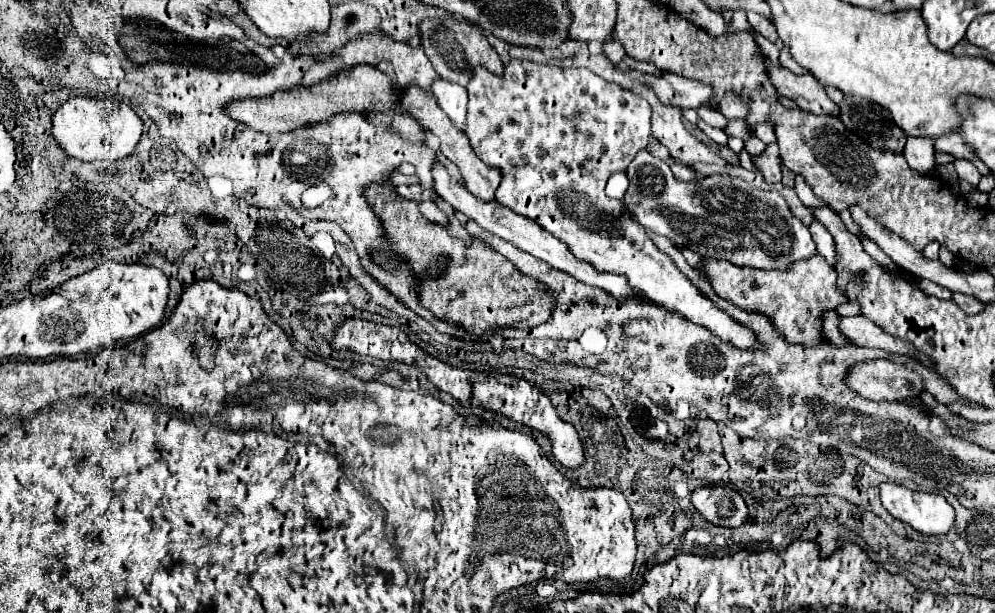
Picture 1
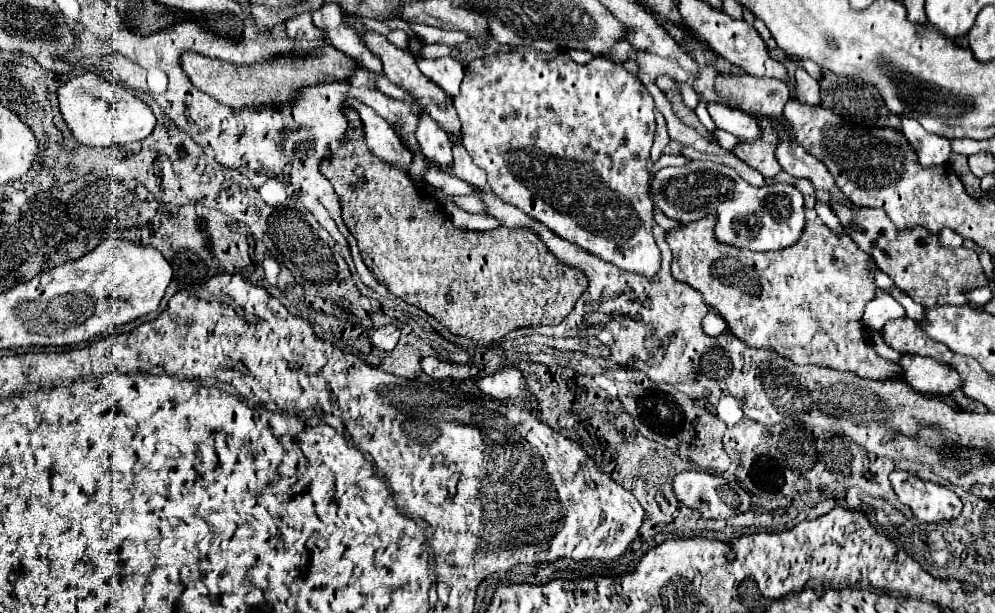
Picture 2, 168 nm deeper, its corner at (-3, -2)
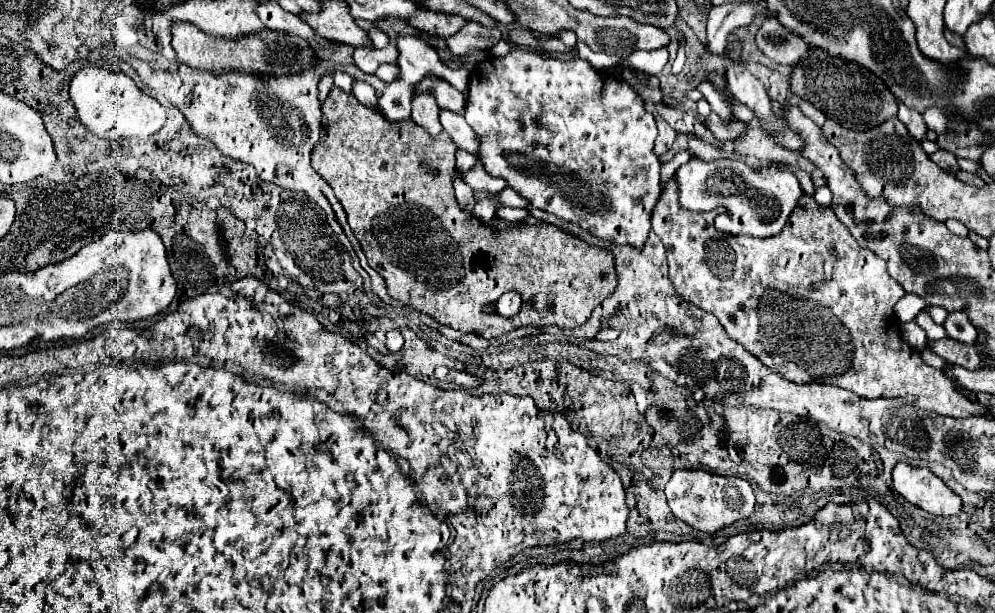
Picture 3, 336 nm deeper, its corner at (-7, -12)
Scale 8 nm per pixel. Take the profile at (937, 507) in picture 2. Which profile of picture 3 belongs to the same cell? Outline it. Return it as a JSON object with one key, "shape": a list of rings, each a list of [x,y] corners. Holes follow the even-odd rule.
{"shape":[[[898,461],[892,469],[892,479],[894,489],[902,497],[932,515],[950,517],[962,509],[960,497],[926,467],[912,467],[904,461]]]}

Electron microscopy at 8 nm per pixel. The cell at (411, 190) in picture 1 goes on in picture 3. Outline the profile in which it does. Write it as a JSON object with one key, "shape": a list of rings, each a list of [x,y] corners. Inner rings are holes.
{"shape":[[[502,207],[496,212],[496,216],[502,220],[517,222],[530,215],[527,208]]]}

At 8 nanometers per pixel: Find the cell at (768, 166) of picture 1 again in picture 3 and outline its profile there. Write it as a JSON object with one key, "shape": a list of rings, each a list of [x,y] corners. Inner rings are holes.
{"shape":[[[710,113],[708,119],[704,121],[704,125],[720,139],[720,141],[728,141],[728,139],[736,139],[738,135],[742,135],[744,127],[748,127],[747,123],[742,123],[738,119],[730,119],[730,121],[724,121],[718,117],[718,113]]]}

